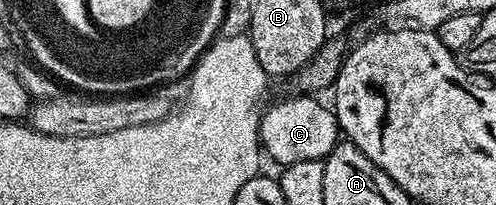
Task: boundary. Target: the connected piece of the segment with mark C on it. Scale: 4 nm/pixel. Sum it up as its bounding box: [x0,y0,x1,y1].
[260,96,342,167]

